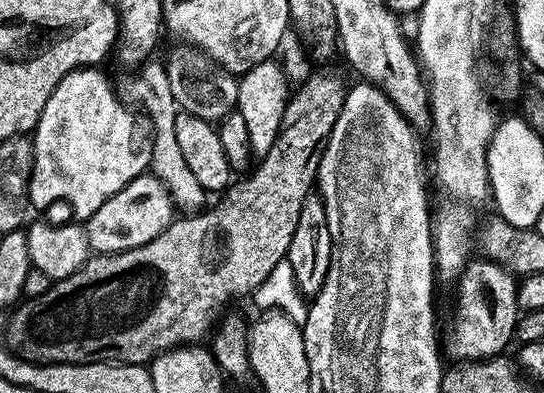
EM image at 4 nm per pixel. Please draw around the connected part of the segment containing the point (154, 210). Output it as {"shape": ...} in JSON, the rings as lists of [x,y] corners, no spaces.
{"shape":[[[143,175],[136,178],[120,195],[108,199],[90,221],[85,222],[84,228],[90,248],[98,255],[115,255],[114,253],[133,254],[136,247],[144,247],[152,243],[176,220],[176,206],[165,184],[153,175]]]}

